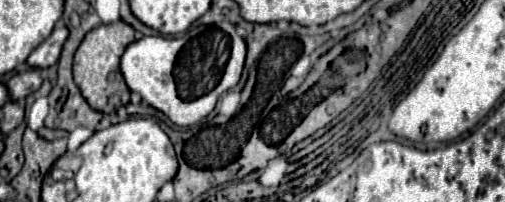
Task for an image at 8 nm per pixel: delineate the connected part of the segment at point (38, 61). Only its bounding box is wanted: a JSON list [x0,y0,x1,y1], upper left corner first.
[27,21,69,69]

